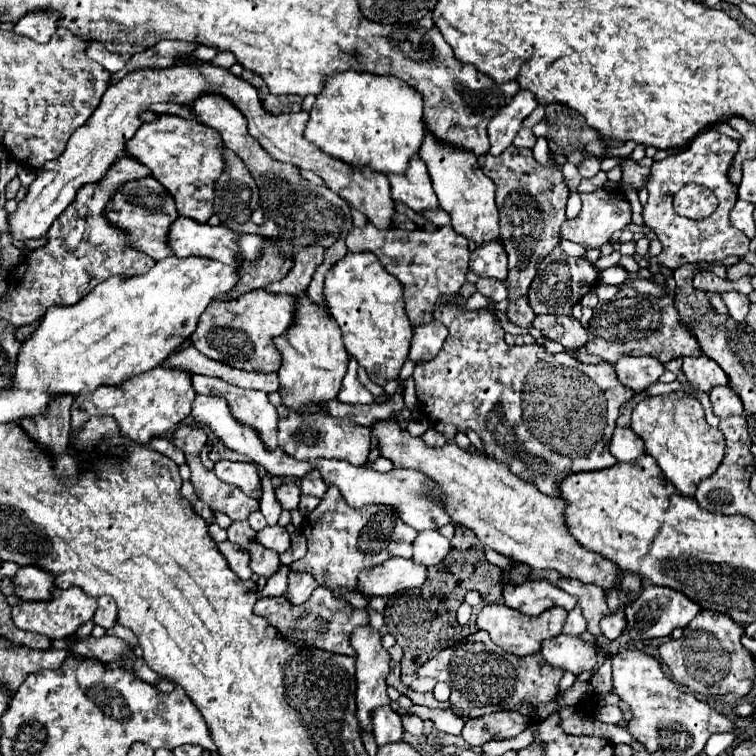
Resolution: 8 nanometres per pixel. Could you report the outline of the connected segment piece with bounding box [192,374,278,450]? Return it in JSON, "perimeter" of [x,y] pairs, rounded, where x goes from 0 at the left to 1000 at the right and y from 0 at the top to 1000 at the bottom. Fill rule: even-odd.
{"perimeter":[[[254,495],[254,508],[257,508],[259,521],[296,526],[302,532],[304,548],[312,553],[312,558],[331,563],[354,595],[362,595],[368,590],[368,585],[365,585],[365,553],[368,553],[365,540],[362,540],[362,534],[357,534],[357,529],[349,519],[312,513],[291,500],[275,500],[275,497],[265,497],[265,495]]]}

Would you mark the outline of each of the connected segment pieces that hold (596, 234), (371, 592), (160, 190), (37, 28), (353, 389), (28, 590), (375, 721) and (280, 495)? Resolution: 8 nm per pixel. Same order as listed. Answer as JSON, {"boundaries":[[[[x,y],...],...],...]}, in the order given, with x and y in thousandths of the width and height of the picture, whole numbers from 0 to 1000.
{"boundaries":[[[[788,251],[783,257],[767,257],[767,262],[770,262],[770,278],[762,288],[750,290],[743,296],[741,315],[754,317],[780,331],[780,328],[794,328],[799,320],[810,315],[815,304],[823,304],[828,296],[833,296],[836,272],[825,259],[817,259],[804,251]]],[[[519,738],[489,754],[476,757],[471,780],[487,791],[519,788],[521,783],[558,775],[563,767],[563,751],[550,749],[540,738]]],[[[196,233],[161,243],[146,262],[138,286],[148,299],[164,304],[172,312],[175,328],[196,336],[204,344],[214,344],[222,339],[222,325],[217,325],[217,310],[222,307],[222,299],[235,288],[235,283],[230,262],[204,235]]],[[[48,16],[48,19],[34,19],[32,24],[26,24],[21,32],[19,32],[19,42],[21,45],[29,45],[40,53],[48,53],[48,56],[63,56],[66,48],[71,45],[74,40],[74,19],[69,16]]],[[[463,474],[460,492],[455,497],[455,508],[452,508],[452,516],[447,524],[458,534],[489,534],[489,532],[495,532],[495,524],[474,505],[471,489],[474,489],[474,479],[468,474]]],[[[32,749],[26,751],[19,765],[19,786],[29,794],[29,796],[53,796],[53,794],[63,794],[66,791],[66,780],[71,775],[69,770],[69,759],[58,759],[58,754],[48,751],[48,749]]],[[[513,931],[492,939],[492,966],[495,966],[500,987],[516,984],[516,981],[529,981],[532,968],[534,968],[529,947]]],[[[378,638],[365,648],[365,659],[373,667],[376,675],[386,675],[394,672],[397,664],[397,646],[389,638]]]]}

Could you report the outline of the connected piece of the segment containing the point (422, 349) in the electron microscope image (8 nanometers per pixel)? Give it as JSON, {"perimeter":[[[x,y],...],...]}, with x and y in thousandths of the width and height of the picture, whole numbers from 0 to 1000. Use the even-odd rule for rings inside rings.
{"perimeter":[[[574,423],[561,431],[550,431],[542,460],[542,476],[548,476],[550,481],[571,476],[579,468],[582,458],[587,455],[587,447],[590,447],[590,434],[585,431],[585,426]]]}

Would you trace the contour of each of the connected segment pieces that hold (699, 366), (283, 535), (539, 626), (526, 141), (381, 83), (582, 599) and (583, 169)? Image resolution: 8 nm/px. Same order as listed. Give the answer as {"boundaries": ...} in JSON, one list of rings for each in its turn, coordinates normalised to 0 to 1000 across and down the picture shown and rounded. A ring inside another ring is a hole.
{"boundaries":[[[[923,471],[923,474],[905,474],[902,492],[907,503],[926,519],[939,519],[944,511],[958,511],[963,508],[963,497],[947,479],[942,479],[937,471]]],[[[352,696],[349,701],[344,701],[339,706],[339,717],[347,720],[349,725],[365,728],[368,733],[373,733],[384,725],[384,709],[381,709],[378,698],[373,698],[373,696]]],[[[643,799],[630,817],[630,828],[635,833],[643,833],[648,839],[651,849],[659,852],[664,860],[677,862],[683,868],[701,868],[701,865],[714,862],[717,847],[738,841],[743,836],[746,820],[749,820],[749,807],[741,807],[738,802],[722,807],[714,815],[696,815],[690,810],[683,810],[672,802],[667,802],[667,799]]],[[[688,169],[688,175],[683,177],[683,183],[680,183],[677,190],[688,193],[688,196],[704,196],[706,188],[709,188],[709,180],[704,177],[704,172],[701,169]]],[[[439,98],[429,106],[429,119],[418,127],[410,146],[410,159],[402,172],[402,183],[418,190],[431,204],[460,214],[460,217],[487,217],[500,228],[534,228],[540,212],[553,201],[561,185],[561,138],[558,127],[548,116],[537,116],[537,108],[526,103],[492,101],[492,114],[484,114],[484,101],[492,98]]],[[[741,765],[735,770],[735,775],[751,786],[765,788],[765,802],[770,804],[770,812],[775,817],[778,836],[783,836],[786,841],[794,841],[796,839],[794,836],[794,817],[799,812],[804,812],[804,802],[799,796],[799,780],[786,772],[770,772],[762,767],[749,767],[749,765]]],[[[775,206],[767,214],[767,233],[770,235],[783,235],[783,233],[788,233],[791,225],[794,225],[794,209],[788,209],[788,206]]]]}

